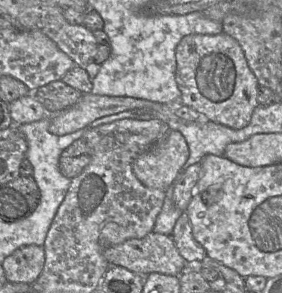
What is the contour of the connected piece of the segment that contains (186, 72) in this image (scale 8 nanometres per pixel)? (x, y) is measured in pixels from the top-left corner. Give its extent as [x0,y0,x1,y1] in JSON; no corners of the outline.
[165,32,258,129]

